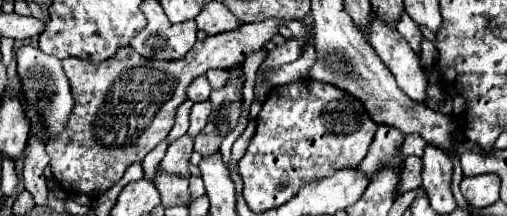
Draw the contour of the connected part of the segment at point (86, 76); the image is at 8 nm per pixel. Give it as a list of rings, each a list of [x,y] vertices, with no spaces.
[[[264,20],[242,24],[232,32],[208,36],[204,42],[196,42],[186,58],[172,62],[148,60],[130,46],[120,48],[120,52],[104,64],[88,64],[78,58],[62,60],[70,80],[74,108],[66,130],[46,142],[56,182],[72,196],[86,194],[96,200],[100,192],[106,192],[122,178],[128,166],[142,162],[144,156],[168,136],[174,126],[176,110],[186,100],[186,88],[194,78],[206,74],[210,68],[228,70],[234,64],[242,64],[252,52],[268,44],[284,22],[286,20]]]

